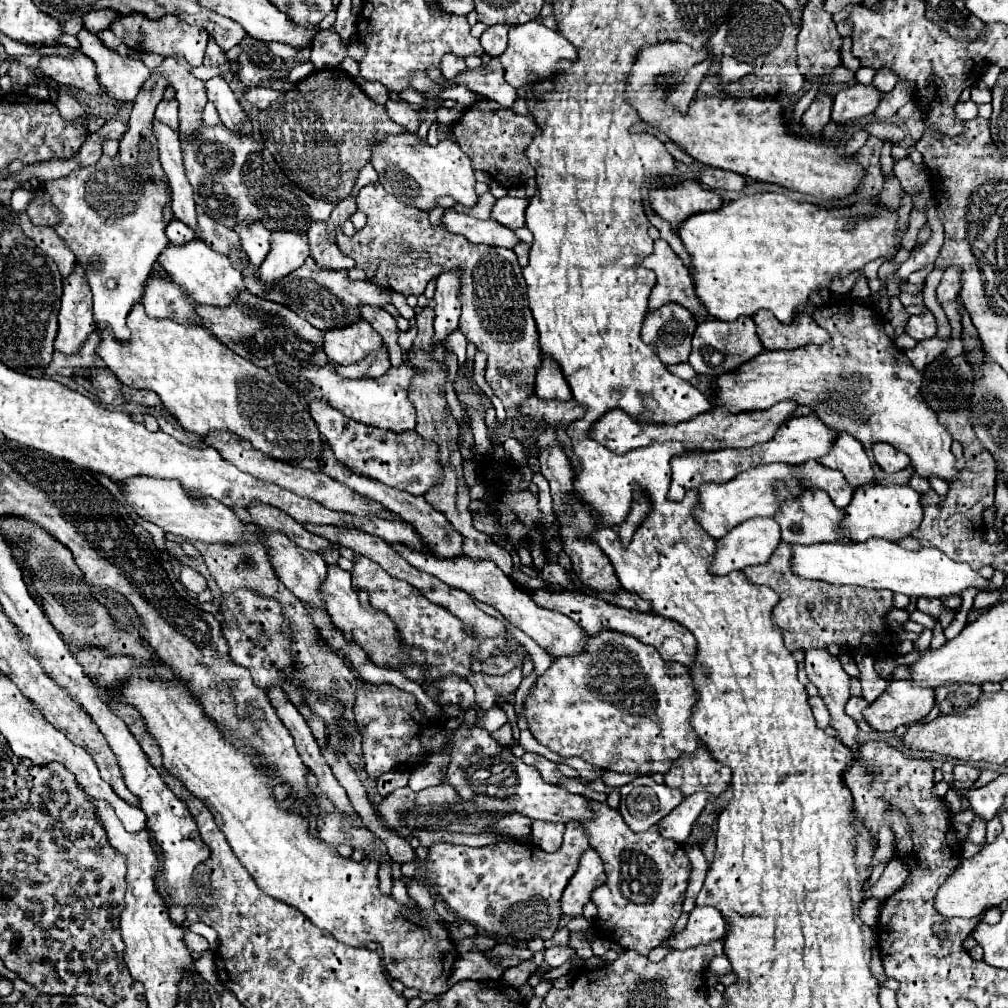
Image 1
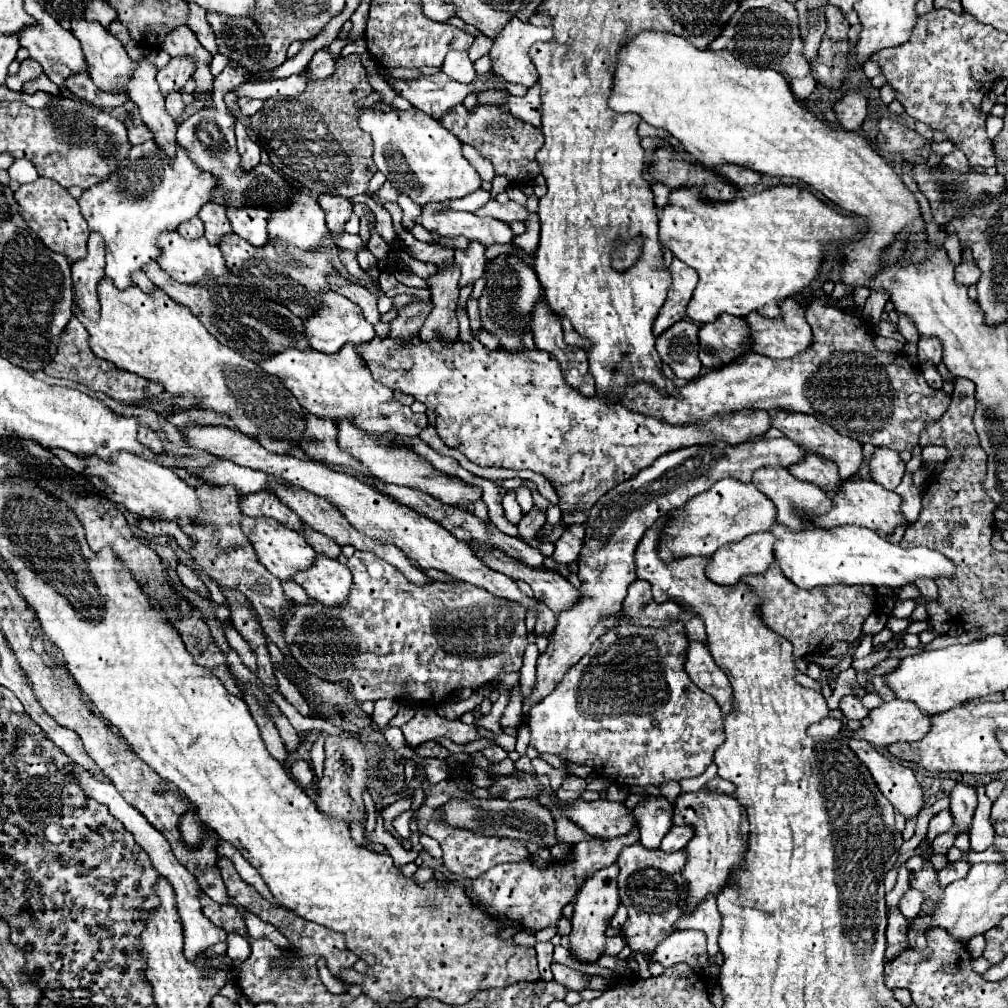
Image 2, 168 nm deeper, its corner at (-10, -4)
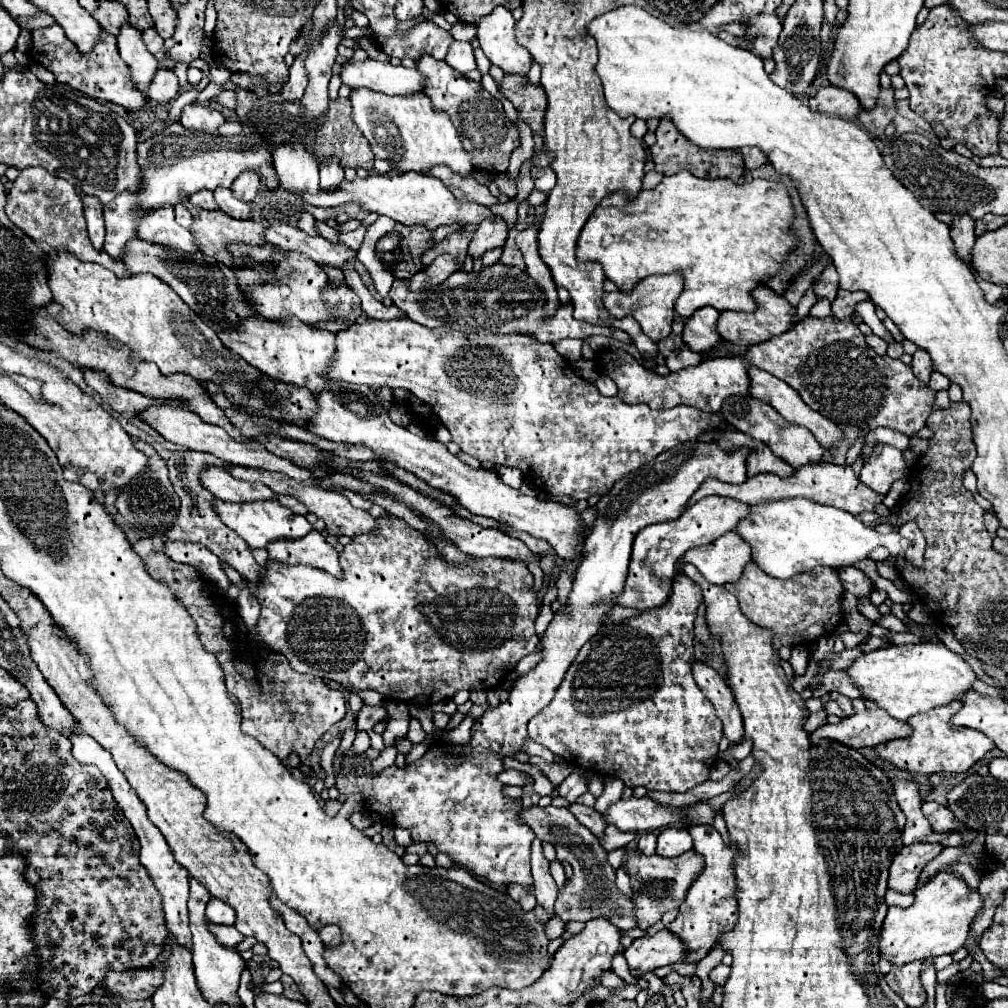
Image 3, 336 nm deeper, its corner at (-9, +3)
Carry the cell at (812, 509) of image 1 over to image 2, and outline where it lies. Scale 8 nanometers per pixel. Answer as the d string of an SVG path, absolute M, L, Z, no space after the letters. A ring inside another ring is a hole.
M779 466L759 468L759 470L755 470L755 474L753 474L753 484L755 484L769 500L773 500L773 504L777 506L777 522L783 524L783 526L789 526L791 530L801 530L801 528L809 528L809 526L811 526L809 522L803 522L803 520L797 516L797 510L801 510L801 512L807 514L807 516L825 514L827 510L831 510L831 500L825 496L825 492L823 492L819 486L791 476L785 468L779 468Z

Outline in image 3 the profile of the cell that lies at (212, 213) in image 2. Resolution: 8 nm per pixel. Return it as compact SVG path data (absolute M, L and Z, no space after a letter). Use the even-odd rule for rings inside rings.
M208 189L194 193L194 195L190 197L190 203L192 203L194 207L200 207L200 209L212 209L212 211L218 209L218 203L214 201L212 191L208 191Z

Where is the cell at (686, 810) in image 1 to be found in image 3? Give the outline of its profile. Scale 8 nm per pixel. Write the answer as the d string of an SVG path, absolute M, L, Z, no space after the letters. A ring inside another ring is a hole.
M668 827L668 829L660 831L658 847L656 847L658 855L676 857L676 855L682 855L682 853L686 853L690 849L692 849L692 839L690 839L690 833L686 829Z

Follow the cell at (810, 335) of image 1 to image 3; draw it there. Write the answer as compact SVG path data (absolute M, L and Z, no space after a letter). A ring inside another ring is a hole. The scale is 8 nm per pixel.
M760 285L752 293L754 293L754 299L758 301L758 309L754 313L742 313L742 311L724 311L724 313L720 313L718 331L720 331L724 341L730 341L730 343L740 345L740 347L748 347L748 345L768 341L776 335L782 335L782 333L790 331L790 327L794 325L796 309L786 301L784 295L768 289L766 285Z

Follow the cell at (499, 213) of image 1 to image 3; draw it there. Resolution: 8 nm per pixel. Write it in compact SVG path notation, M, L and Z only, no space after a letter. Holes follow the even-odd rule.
M434 167L430 171L432 177L438 177L446 183L446 187L450 187L450 191L454 191L454 195L458 199L462 199L464 203L478 203L478 205L484 205L484 207L492 207L498 203L498 197L494 197L488 187L484 185L478 185L472 177L458 177L454 175L448 167Z

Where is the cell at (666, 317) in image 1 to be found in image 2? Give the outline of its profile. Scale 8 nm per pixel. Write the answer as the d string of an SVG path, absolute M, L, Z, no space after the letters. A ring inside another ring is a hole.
M679 320L675 326L665 330L655 342L661 360L671 366L677 378L693 380L701 372L701 362L697 356L697 332L697 324L693 324L691 320Z

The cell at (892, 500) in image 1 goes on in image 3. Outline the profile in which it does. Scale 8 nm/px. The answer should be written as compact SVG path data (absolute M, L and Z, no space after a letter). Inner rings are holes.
M816 463L816 465L806 465L800 467L792 477L778 477L778 475L770 475L770 473L762 473L762 475L754 475L750 479L746 479L740 485L730 485L730 483L722 483L722 481L714 481L708 479L702 483L702 487L694 493L694 499L690 499L688 505L696 503L702 497L708 495L724 495L724 497L732 497L738 499L742 503L748 505L758 505L758 503L768 503L768 501L778 501L778 499L794 499L794 497L804 497L810 499L814 503L820 505L830 505L842 511L848 511L852 515L860 515L864 511L876 511L876 507L884 501L882 493L876 493L874 489L866 487L856 473L852 471L852 467L848 465L832 465L832 463Z

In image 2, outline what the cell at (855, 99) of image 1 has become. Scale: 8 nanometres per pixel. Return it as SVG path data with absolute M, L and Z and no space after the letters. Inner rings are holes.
M845 94L833 104L833 110L845 130L857 130L867 116L867 100L861 94Z

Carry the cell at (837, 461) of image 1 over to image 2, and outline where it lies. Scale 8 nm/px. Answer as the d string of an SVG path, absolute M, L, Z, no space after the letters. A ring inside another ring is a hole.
M769 410L769 416L771 416L771 426L779 428L789 440L793 440L795 444L799 444L803 450L811 450L811 452L817 452L829 460L833 460L837 466L839 466L839 476L841 478L853 478L863 462L863 454L861 454L861 444L847 438L847 436L841 436L837 430L833 430L831 426L819 422L817 418L809 416L809 414L795 414L795 412L787 412L787 410Z

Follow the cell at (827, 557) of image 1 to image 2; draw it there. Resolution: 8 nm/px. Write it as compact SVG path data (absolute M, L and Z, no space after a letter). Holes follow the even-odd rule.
M773 524L771 534L775 536L773 554L781 572L795 582L795 586L805 590L839 582L901 588L913 584L917 578L937 580L941 576L955 576L955 564L951 564L943 554L929 548L901 548L899 544L891 544L887 538L881 538L877 532L859 526L839 526L835 530L789 530L787 526Z

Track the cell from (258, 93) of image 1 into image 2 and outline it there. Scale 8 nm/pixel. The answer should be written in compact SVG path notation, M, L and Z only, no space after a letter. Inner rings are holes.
M239 98L239 100L237 100L237 104L239 104L239 110L241 110L241 114L243 114L243 116L251 116L251 114L255 114L255 112L261 108L263 100L253 100L253 98Z

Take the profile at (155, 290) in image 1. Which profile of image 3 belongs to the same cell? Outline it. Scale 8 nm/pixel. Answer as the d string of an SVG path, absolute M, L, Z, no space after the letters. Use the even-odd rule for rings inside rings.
M26 167L20 171L18 179L14 181L8 203L6 203L6 215L18 223L18 227L30 235L34 241L44 243L50 249L66 249L68 253L76 255L80 261L98 263L110 271L114 271L118 277L128 275L126 263L110 259L104 251L96 251L88 239L86 233L86 221L82 213L82 199L76 195L74 185L66 183L66 179L58 179L50 175L44 167Z

